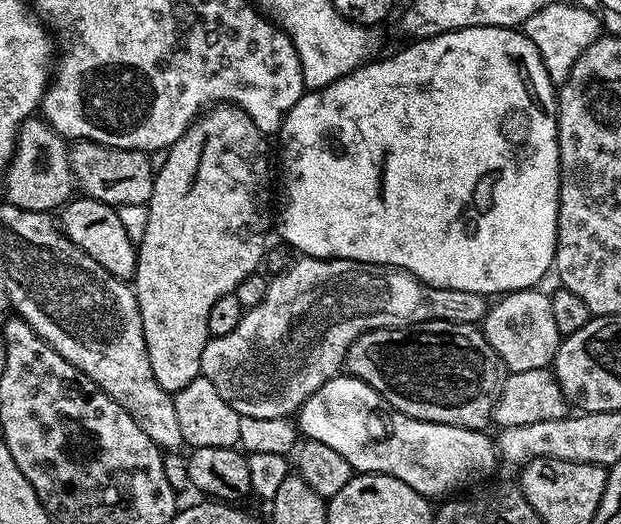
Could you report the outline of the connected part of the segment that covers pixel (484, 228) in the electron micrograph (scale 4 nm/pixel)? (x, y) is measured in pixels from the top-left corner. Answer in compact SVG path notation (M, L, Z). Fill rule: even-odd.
M468 27L458 31L448 31L434 39L418 39L408 44L402 51L381 59L378 63L366 61L342 79L320 89L309 89L301 100L285 115L279 132L281 139L281 159L285 162L285 212L281 215L281 235L302 256L310 259L350 259L360 263L378 263L380 267L397 267L400 271L411 273L424 283L443 289L463 289L463 293L479 293L486 297L500 297L510 291L528 291L536 288L545 274L550 274L557 258L557 214L559 213L559 189L561 188L561 162L559 161L559 141L557 140L557 91L539 57L539 49L531 45L524 30L516 27Z

